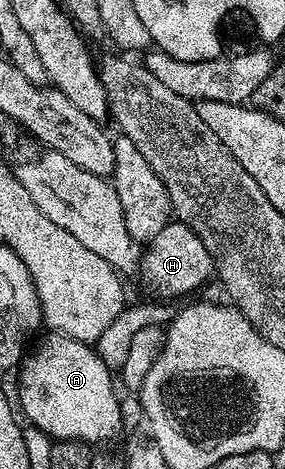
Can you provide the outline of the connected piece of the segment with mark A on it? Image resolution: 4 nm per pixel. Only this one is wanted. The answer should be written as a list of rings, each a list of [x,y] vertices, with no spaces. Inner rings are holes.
[[[51,332],[45,333],[45,338],[41,337],[39,341],[35,343],[34,349],[31,352],[25,353],[19,367],[18,375],[20,374],[20,406],[18,402],[18,410],[21,415],[24,414],[37,426],[41,435],[47,436],[53,440],[67,440],[70,442],[82,442],[85,444],[93,444],[92,442],[108,442],[115,436],[119,430],[122,430],[122,419],[120,416],[120,398],[116,390],[112,387],[112,375],[113,371],[103,362],[100,355],[95,349],[87,342],[79,342],[74,340],[70,336],[62,336],[61,334],[54,334]]]

